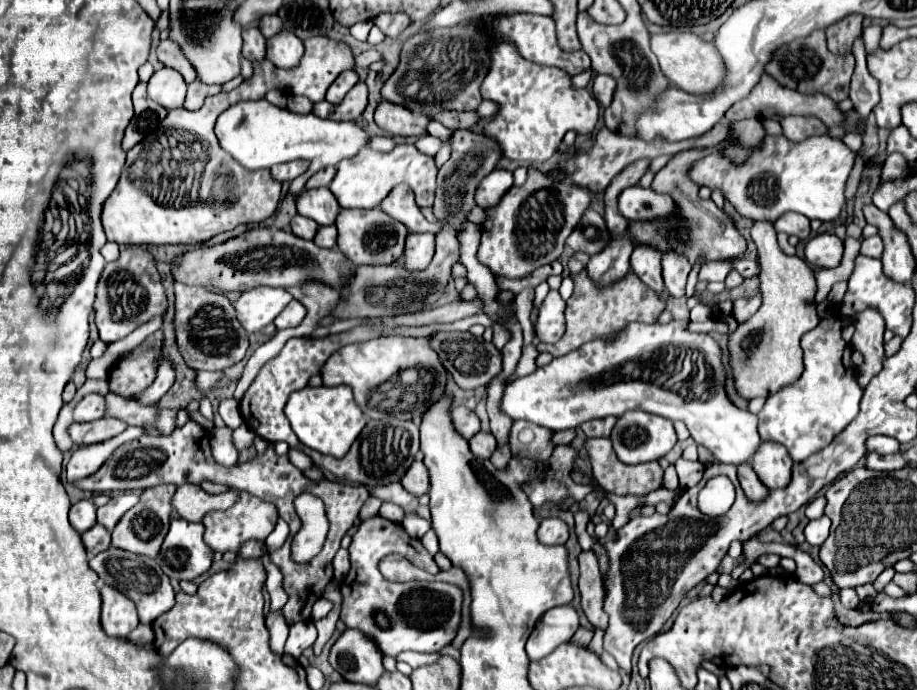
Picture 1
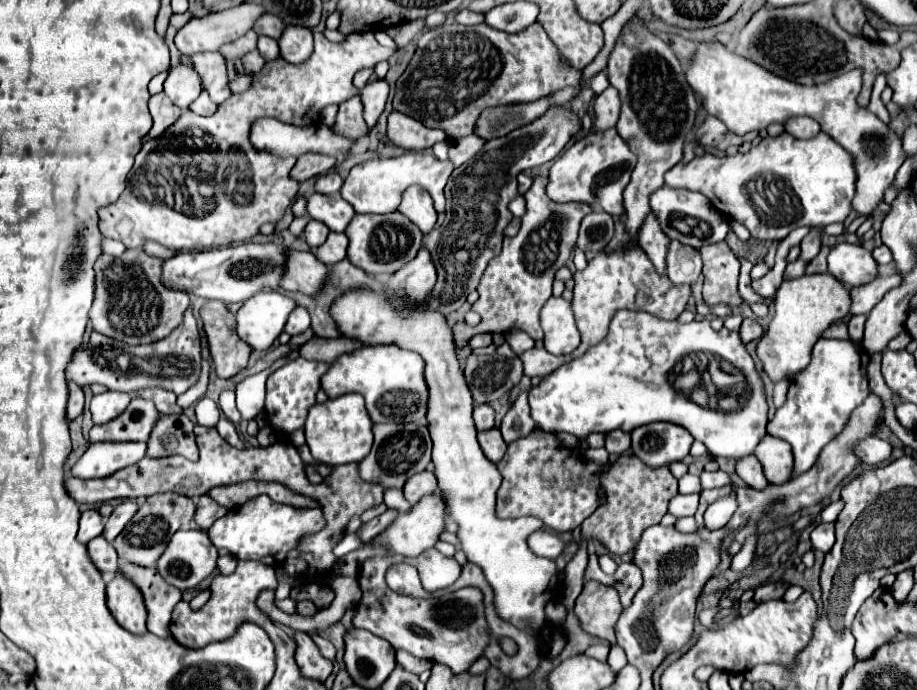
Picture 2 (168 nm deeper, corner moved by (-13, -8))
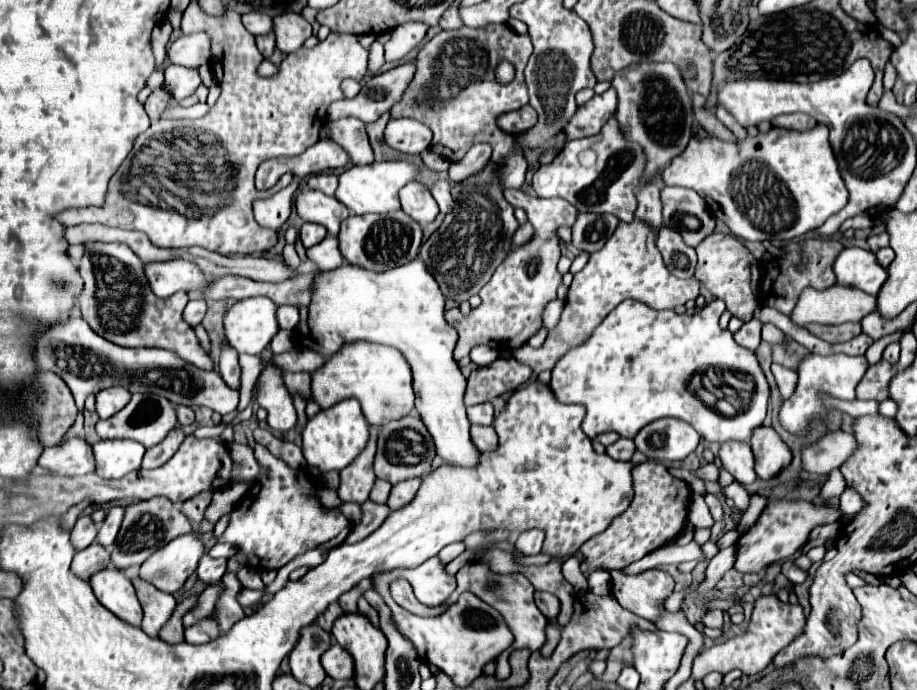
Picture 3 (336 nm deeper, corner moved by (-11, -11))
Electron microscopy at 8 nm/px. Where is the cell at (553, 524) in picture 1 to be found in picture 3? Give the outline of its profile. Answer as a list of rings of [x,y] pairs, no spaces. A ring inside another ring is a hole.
[[[526,530],[518,536],[516,540],[516,548],[522,554],[540,554],[542,552],[542,542],[544,542],[544,534],[542,530]]]

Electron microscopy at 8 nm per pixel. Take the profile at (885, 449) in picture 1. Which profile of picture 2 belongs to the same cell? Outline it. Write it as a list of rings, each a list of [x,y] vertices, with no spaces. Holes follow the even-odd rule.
[[[872,437],[872,439],[864,439],[864,443],[860,443],[860,451],[856,451],[860,455],[860,461],[864,465],[878,465],[882,463],[884,459],[890,457],[892,453],[892,445],[888,441],[882,441],[878,437]]]

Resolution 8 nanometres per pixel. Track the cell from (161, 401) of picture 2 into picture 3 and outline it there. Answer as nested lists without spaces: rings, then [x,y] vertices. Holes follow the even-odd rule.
[[[178,404],[178,406],[174,406],[174,410],[176,410],[176,418],[178,418],[180,426],[190,426],[194,422],[194,412],[190,406]]]

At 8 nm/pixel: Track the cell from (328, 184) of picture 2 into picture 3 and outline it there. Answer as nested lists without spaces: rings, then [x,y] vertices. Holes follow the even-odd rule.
[[[334,172],[316,174],[316,176],[310,176],[308,186],[310,186],[310,190],[320,190],[320,192],[324,192],[328,196],[334,196],[336,186],[338,186],[338,176]]]

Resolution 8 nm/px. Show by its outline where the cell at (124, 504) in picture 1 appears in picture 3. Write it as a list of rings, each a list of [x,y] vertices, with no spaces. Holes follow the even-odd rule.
[[[122,506],[110,508],[110,512],[108,512],[98,536],[96,536],[96,542],[102,544],[102,546],[110,546],[114,542],[116,534],[118,534],[118,530],[120,530],[122,520],[124,520],[124,508]]]

